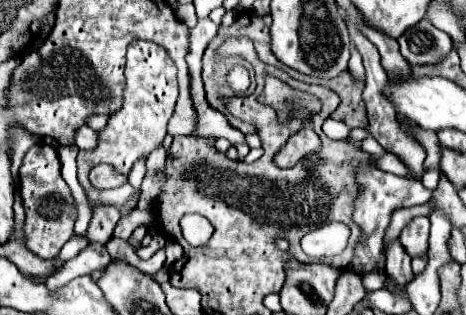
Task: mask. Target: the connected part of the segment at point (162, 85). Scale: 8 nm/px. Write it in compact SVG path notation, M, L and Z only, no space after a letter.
M133 41L127 49L125 77L127 77L127 85L125 85L123 107L109 117L105 131L99 133L99 147L91 153L79 150L77 156L78 180L87 191L89 201L115 205L117 209L121 209L127 203L127 199L133 195L135 189L131 187L131 183L127 181L123 187L99 191L91 185L89 172L99 163L109 163L127 177L137 159L147 157L151 151L163 145L163 139L167 135L167 121L173 115L173 107L177 101L177 69L161 45L155 45L151 41Z

